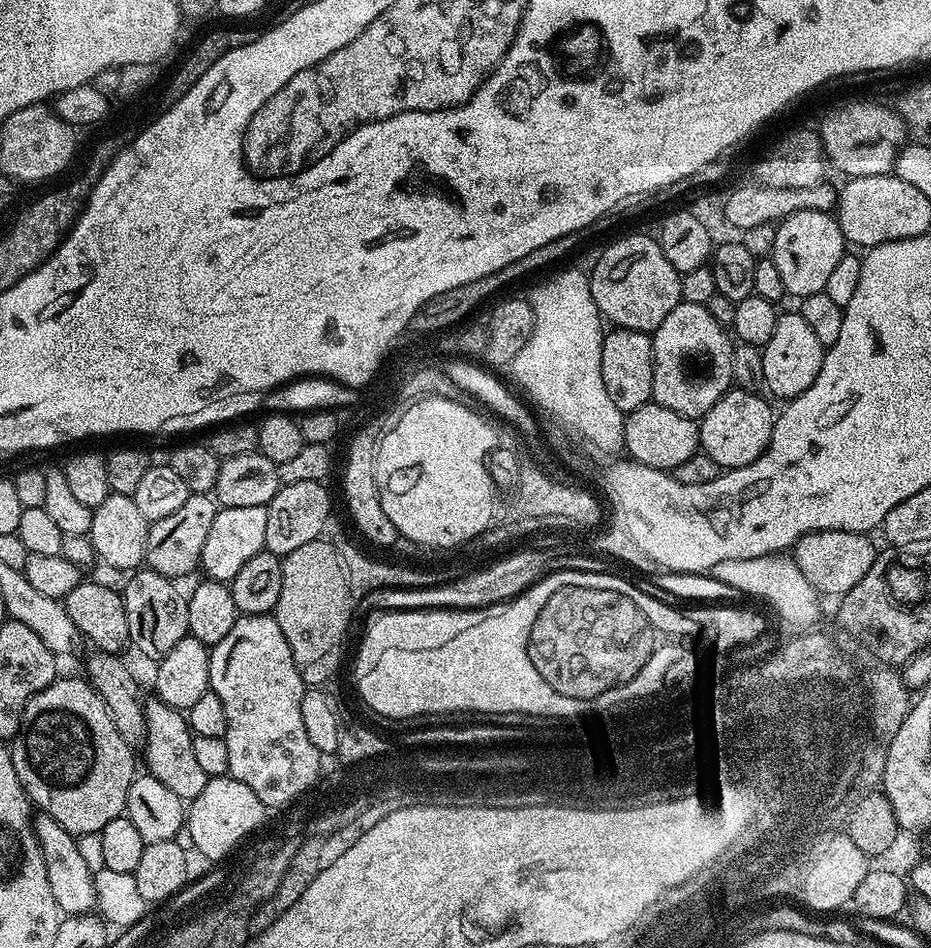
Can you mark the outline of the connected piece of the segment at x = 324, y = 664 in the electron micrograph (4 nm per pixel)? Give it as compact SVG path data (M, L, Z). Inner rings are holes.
M321 538L314 542L306 542L306 546L298 546L298 550L290 550L290 554L282 559L282 594L278 594L278 602L274 615L278 626L282 626L282 634L286 634L286 642L290 646L290 654L294 658L294 666L304 679L305 685L324 686L327 680L340 668L344 660L344 643L348 640L348 627L352 624L352 603L354 597L352 587L348 584L348 575L344 573L344 561L336 551L335 543Z

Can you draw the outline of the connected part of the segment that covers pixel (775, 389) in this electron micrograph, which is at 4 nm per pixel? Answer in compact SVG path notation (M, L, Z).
M799 310L781 311L776 317L774 334L762 349L764 388L776 396L781 396L781 401L793 400L810 386L810 382L814 382L814 378L818 378L818 370L824 361L825 351L825 344L818 342L814 330L810 330L806 318L802 318Z

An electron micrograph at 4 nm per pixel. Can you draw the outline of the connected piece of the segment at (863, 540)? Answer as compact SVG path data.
M822 530L811 532L801 538L794 546L794 559L802 570L806 582L815 588L821 597L845 596L874 566L878 548L872 545L871 535L862 532L847 532L846 530Z

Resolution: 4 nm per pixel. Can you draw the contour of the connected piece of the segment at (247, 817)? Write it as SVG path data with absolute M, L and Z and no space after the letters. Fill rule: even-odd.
M230 775L213 776L208 779L206 786L202 786L202 794L198 794L198 798L187 805L186 836L192 839L191 847L196 847L206 859L220 860L223 856L231 857L265 823L264 815L264 803L260 801L258 794L254 794L254 790L250 790L250 786L246 786L246 782L238 782Z

